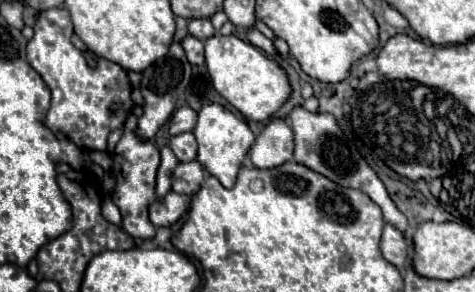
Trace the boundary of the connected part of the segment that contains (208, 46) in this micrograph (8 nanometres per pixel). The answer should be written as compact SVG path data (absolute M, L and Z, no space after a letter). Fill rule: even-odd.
M214 34L204 40L206 68L212 78L212 84L220 96L224 96L240 114L256 122L268 120L290 96L290 84L286 72L270 60L262 50L250 42L240 40L238 36Z

